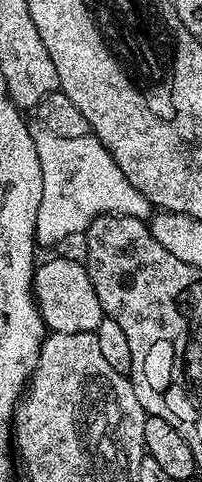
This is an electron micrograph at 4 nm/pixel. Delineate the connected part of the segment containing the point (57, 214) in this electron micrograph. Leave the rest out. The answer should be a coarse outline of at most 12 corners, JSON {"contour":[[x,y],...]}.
{"contour":[[32,128],[52,248],[101,215],[151,204],[90,133]]}

